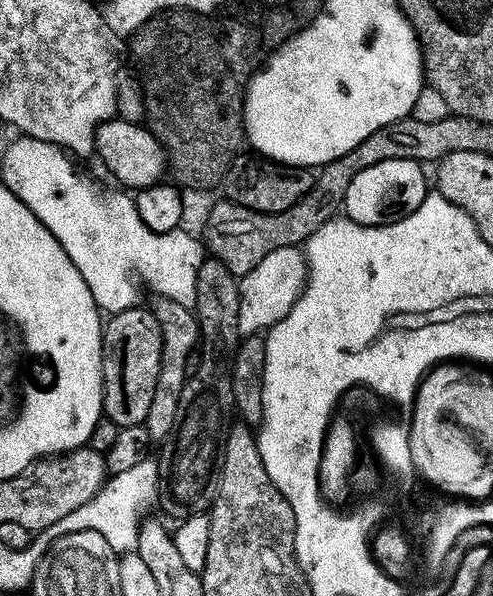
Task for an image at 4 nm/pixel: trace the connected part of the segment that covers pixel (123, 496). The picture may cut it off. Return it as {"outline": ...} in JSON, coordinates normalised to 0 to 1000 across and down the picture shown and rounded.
{"outline":[[[318,792],[229,795],[207,814],[207,822],[166,851],[154,851],[150,857],[138,857],[130,871],[105,878],[97,889],[103,903],[128,901],[146,891],[203,891],[211,904],[231,921],[233,930],[249,931],[280,919],[280,884],[290,872],[288,856],[296,851],[296,841],[306,844],[320,839],[320,797]]]}

